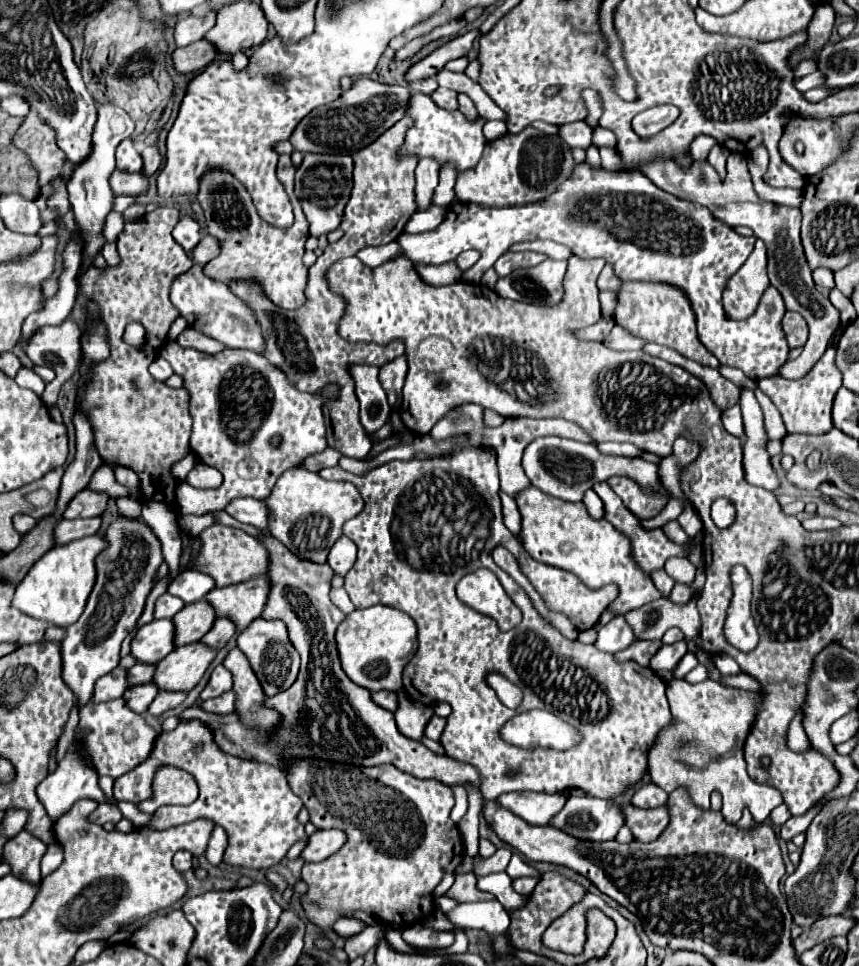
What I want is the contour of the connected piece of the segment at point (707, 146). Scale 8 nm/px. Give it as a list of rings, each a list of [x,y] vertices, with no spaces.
[[[699,135],[699,137],[695,137],[695,141],[691,143],[691,157],[693,157],[695,161],[705,161],[707,155],[709,155],[709,151],[711,151],[715,145],[717,145],[717,141],[715,141],[713,137],[709,137],[709,135]]]

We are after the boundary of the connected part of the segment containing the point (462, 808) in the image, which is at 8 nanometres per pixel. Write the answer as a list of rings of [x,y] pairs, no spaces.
[[[451,789],[453,795],[455,795],[455,807],[451,811],[451,819],[455,823],[459,823],[459,819],[462,819],[468,810],[468,796],[465,793],[465,789]]]

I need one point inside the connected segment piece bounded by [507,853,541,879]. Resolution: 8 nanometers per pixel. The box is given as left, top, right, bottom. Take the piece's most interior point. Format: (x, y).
(516, 868)

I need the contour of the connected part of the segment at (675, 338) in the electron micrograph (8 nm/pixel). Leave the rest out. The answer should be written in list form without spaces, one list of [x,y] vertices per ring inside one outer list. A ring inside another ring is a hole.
[[[627,281],[617,291],[617,303],[613,311],[615,325],[627,329],[631,335],[647,341],[647,343],[659,343],[665,347],[675,349],[687,359],[699,361],[701,365],[719,369],[721,363],[717,357],[713,357],[703,343],[697,337],[695,329],[695,315],[691,311],[689,301],[685,295],[669,285],[653,285],[653,283],[641,283],[641,281]]]

